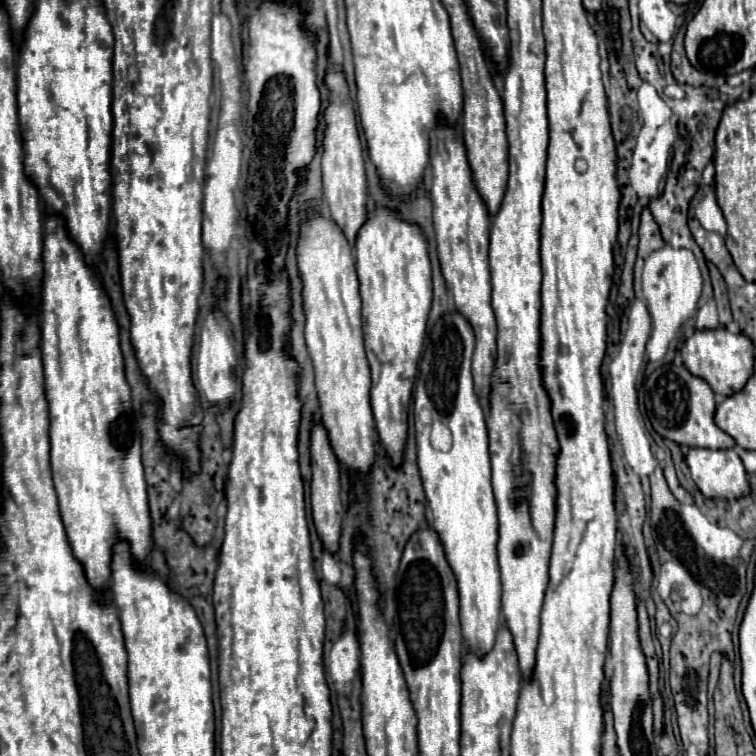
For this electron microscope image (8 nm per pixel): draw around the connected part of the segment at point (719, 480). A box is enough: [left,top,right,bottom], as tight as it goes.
[686,449,750,499]

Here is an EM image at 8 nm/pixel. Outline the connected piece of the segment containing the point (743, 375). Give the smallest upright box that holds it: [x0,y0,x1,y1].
[680,327,754,397]

